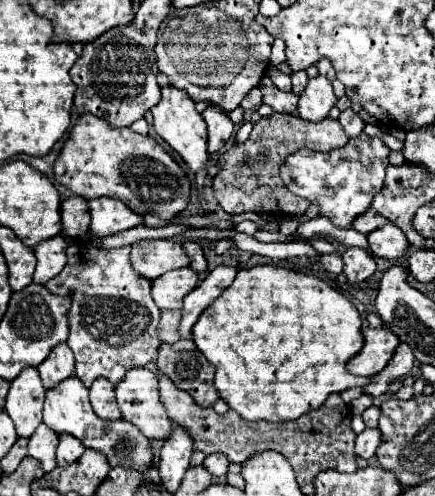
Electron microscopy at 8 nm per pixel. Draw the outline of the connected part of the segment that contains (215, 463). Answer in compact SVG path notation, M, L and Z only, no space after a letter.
M210 454L202 464L212 476L224 476L228 472L228 458L224 454Z

